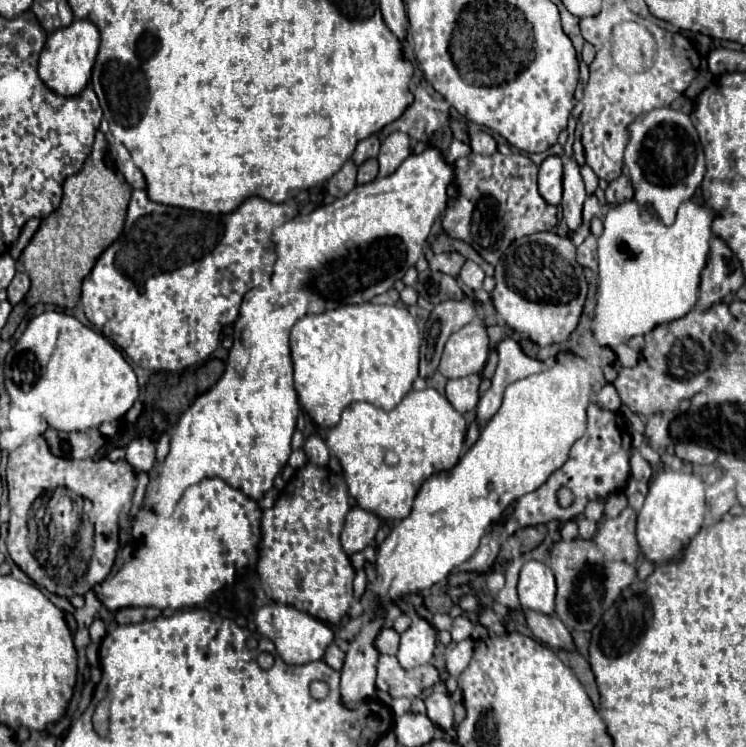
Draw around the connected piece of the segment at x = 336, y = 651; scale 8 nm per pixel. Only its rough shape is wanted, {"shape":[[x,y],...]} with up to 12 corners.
{"shape":[[337,644],[323,658],[333,670],[341,670],[345,652]]}

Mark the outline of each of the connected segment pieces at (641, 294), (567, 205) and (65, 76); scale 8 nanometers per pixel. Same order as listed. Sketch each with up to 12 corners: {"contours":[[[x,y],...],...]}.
{"contours":[[[635,200],[597,238],[593,334],[645,336],[699,300],[715,212]],[[563,164],[563,222],[569,230],[581,224],[585,186],[579,166]],[[89,20],[51,32],[39,78],[57,94],[89,82],[99,32]]]}

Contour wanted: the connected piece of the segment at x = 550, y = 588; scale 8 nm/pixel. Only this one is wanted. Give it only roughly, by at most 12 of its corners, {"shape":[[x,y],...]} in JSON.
{"shape":[[545,562],[519,572],[525,610],[555,612],[555,576]]}

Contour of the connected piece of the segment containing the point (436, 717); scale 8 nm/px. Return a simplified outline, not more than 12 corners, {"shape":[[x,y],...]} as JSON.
{"shape":[[431,690],[427,718],[443,730],[453,728],[447,694]]}

